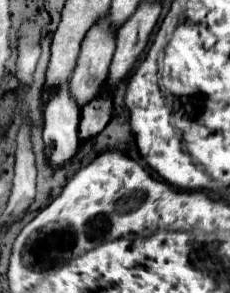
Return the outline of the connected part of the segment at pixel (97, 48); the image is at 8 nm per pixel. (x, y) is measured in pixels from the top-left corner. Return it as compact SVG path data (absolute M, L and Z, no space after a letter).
M101 19L85 35L83 45L81 45L81 53L79 53L79 59L77 59L77 67L75 67L75 71L73 71L71 79L69 79L69 93L71 93L73 101L77 103L77 107L85 107L87 101L91 101L91 99L95 99L99 95L101 85L103 85L105 77L107 77L107 69L109 69L113 51L115 51L115 33L109 29L109 21Z

